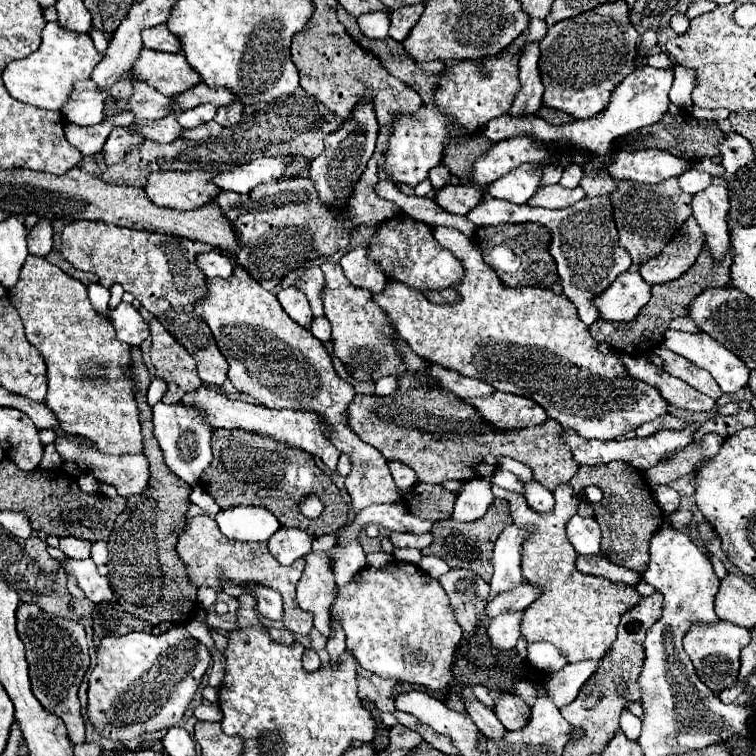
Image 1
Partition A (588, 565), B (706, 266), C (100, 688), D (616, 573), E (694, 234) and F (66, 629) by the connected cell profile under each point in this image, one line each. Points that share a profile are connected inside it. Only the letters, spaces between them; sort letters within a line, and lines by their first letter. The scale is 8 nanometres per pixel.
A D
B
C
E
F

